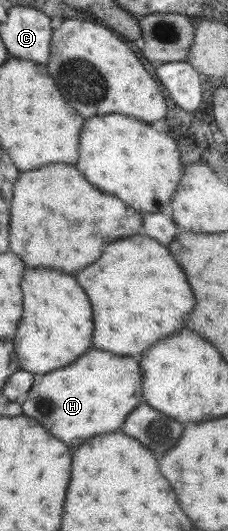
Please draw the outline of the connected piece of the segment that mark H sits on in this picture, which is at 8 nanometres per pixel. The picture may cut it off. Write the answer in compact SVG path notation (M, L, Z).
M91 348L83 352L75 361L75 363L57 368L49 374L34 375L35 384L32 383L25 397L20 399L23 416L37 420L51 436L55 436L69 448L77 448L91 436L118 431L125 416L139 402L144 402L141 386L142 372L136 358L117 356L111 352Z

